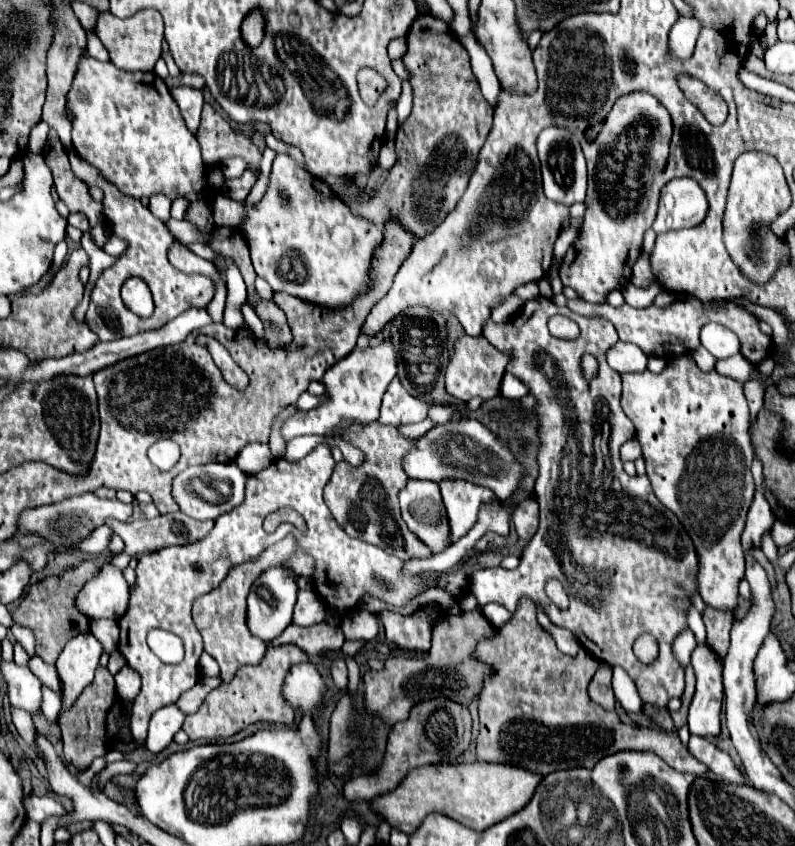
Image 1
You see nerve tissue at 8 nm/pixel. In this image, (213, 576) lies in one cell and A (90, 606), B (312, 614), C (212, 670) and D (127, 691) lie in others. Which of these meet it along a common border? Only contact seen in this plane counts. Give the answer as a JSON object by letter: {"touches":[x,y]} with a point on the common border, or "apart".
{"A":{"touches":[128,602]},"B":{"touches":[319,598]},"C":{"touches":[198,664]},"D":{"touches":[140,680]}}

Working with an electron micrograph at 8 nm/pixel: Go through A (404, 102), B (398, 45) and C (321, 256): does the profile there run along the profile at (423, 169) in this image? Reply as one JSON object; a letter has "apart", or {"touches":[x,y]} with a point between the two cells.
{"A":{"touches":[412,101]},"B":{"touches":[406,47]},"C":{"touches":[361,216]}}

